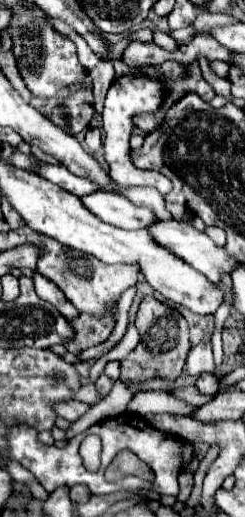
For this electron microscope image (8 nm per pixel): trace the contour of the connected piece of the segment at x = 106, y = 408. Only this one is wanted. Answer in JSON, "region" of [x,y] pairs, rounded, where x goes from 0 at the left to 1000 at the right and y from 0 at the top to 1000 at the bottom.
{"region":[[[473,737],[457,756],[441,760],[441,768],[424,768],[408,779],[376,783],[367,795],[327,807],[302,816],[290,826],[273,832],[265,849],[286,851],[310,841],[335,838],[343,830],[359,830],[367,822],[433,810],[433,807],[465,807],[465,803],[490,803],[514,795],[514,783],[531,779],[539,772],[539,752],[514,749],[498,737]]]}

